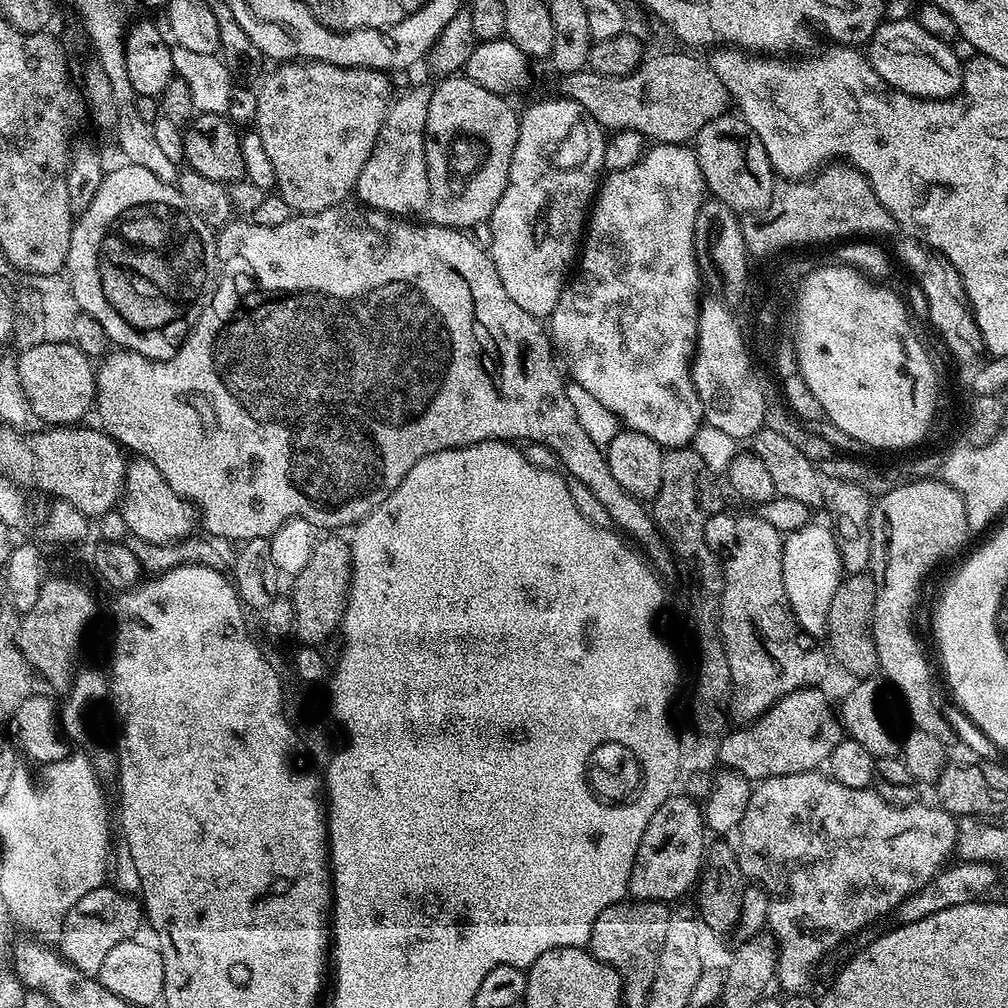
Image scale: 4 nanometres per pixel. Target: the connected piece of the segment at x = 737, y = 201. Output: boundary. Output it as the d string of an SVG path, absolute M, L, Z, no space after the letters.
M725 114L707 121L694 139L694 151L707 191L715 199L726 202L738 214L759 214L768 209L777 186L772 163L758 134L739 115Z

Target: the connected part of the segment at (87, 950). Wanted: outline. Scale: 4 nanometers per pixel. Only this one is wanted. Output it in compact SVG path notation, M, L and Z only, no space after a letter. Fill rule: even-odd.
M105 886L95 888L86 893L66 914L64 924L58 933L58 951L65 960L85 972L87 976L95 977L99 973L106 954L118 946L118 942L131 940L142 928L142 904L135 895L124 897L116 888Z

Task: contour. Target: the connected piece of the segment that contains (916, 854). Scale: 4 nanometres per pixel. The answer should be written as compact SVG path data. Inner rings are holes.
M823 771L803 772L802 774L786 774L785 776L775 776L769 780L759 781L751 789L749 805L746 806L746 812L738 827L740 837L734 840L738 866L742 874L753 885L763 888L768 895L768 923L771 935L776 937L776 951L780 954L780 963L776 965L776 980L785 989L788 994L800 994L805 991L804 988L812 980L812 967L819 962L823 956L828 956L843 940L848 940L852 932L860 932L863 928L871 926L875 920L880 920L883 916L888 916L899 909L900 903L910 894L926 887L937 875L939 875L942 866L947 865L953 859L956 850L956 825L957 817L951 816L939 806L933 806L931 803L907 804L905 808L899 808L893 804L888 804L875 788L847 788L833 780L831 775Z

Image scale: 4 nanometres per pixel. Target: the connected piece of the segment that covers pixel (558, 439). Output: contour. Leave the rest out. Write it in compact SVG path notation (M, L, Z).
M337 206L334 208L327 208L321 212L309 212L307 214L296 214L288 220L284 221L280 226L260 226L253 224L251 219L240 218L235 222L229 222L219 229L216 236L216 258L218 261L218 279L215 281L214 287L210 292L210 299L207 301L206 307L201 311L199 318L196 320L196 325L192 331L184 338L180 349L176 351L169 360L148 360L142 354L137 352L129 352L127 350L112 350L107 353L99 361L98 367L95 369L95 411L100 411L100 416L104 419L103 427L106 429L109 436L116 441L117 444L123 446L129 453L136 456L145 456L150 462L154 462L154 466L158 468L158 474L162 474L162 478L170 486L170 490L174 490L174 494L181 497L181 499L188 501L189 504L198 509L198 520L204 523L204 528L212 536L221 536L224 540L238 540L237 542L245 542L254 538L270 538L277 530L287 522L287 520L305 520L310 522L313 528L317 530L340 530L336 528L348 528L360 523L361 520L367 518L375 508L382 506L382 502L386 498L390 498L390 494L404 481L406 474L416 465L416 461L426 458L430 454L438 454L445 452L451 448L465 448L467 444L477 444L478 442L486 442L487 440L503 440L505 442L520 442L516 440L529 440L532 444L541 444L544 448L549 448L558 459L564 463L563 471L569 477L573 476L580 484L585 484L588 487L588 492L597 500L598 503L604 507L604 512L617 524L615 527L633 545L640 544L639 551L650 561L651 567L657 573L665 574L674 568L674 557L664 542L663 535L659 528L656 527L652 521L652 513L641 501L636 497L630 495L626 490L622 490L622 486L618 486L614 474L610 474L610 466L608 465L607 455L602 451L602 448L590 440L589 434L586 434L580 422L578 422L578 415L575 413L575 408L571 404L568 397L568 388L564 380L560 377L560 368L556 365L556 360L552 357L554 353L554 345L550 339L549 333L546 331L537 317L526 314L526 310L522 310L522 306L518 306L518 302L514 302L514 298L510 298L510 294L506 294L506 286L502 286L502 278L498 278L498 270L494 266L491 255L487 251L484 252L471 240L467 231L459 228L444 228L441 224L433 224L431 222L416 225L408 218L401 218L399 216L388 215L387 212L380 212L376 208L369 208L365 206L357 206L358 208L348 208L349 206Z

